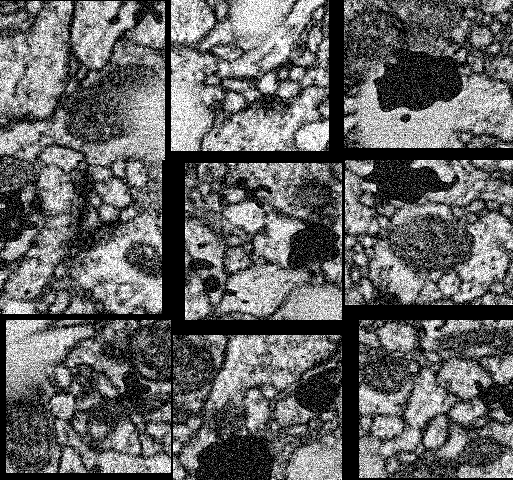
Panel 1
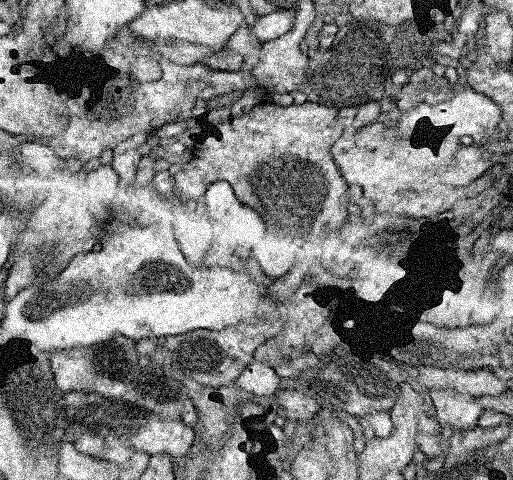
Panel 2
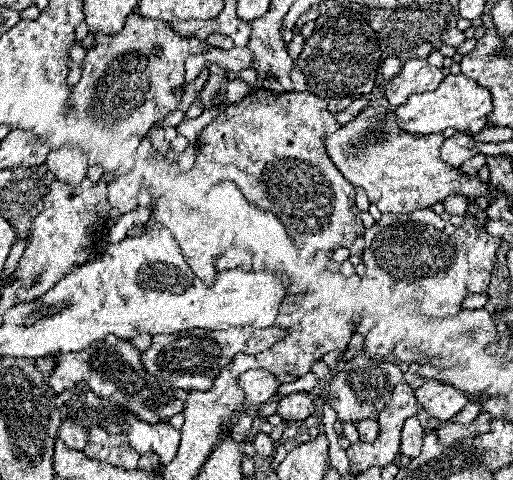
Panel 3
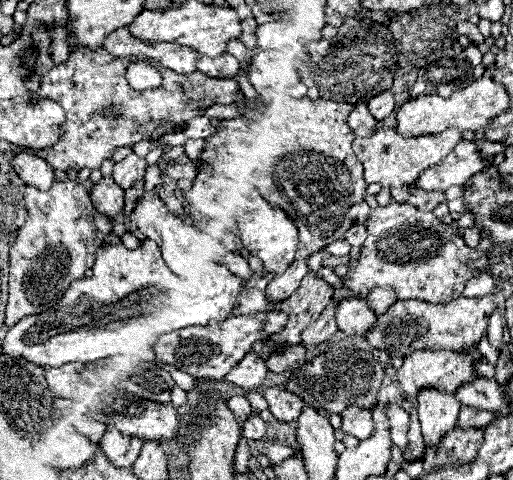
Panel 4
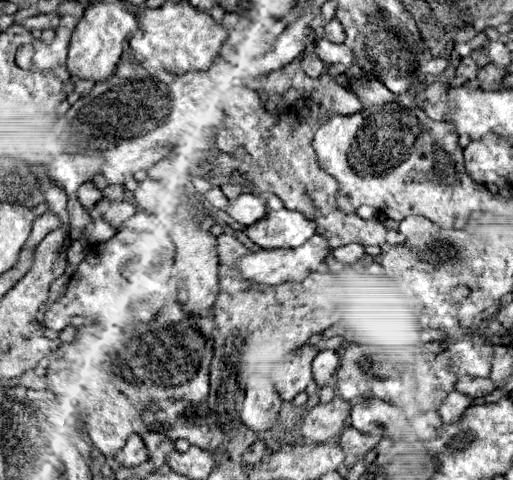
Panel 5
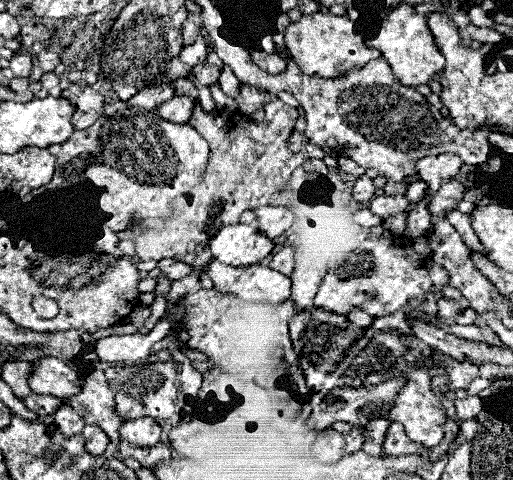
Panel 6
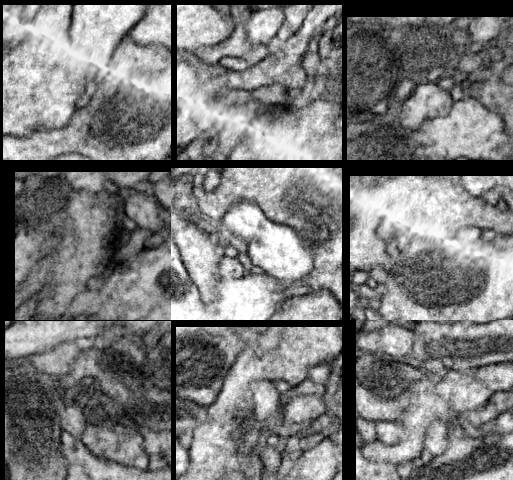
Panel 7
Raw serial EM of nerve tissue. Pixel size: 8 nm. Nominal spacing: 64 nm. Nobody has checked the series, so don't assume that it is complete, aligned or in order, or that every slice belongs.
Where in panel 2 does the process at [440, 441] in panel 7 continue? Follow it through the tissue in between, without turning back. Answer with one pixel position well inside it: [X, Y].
[428, 443]

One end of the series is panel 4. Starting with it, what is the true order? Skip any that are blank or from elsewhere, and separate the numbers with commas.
4, 2, 3, 7, 1, 6, 5

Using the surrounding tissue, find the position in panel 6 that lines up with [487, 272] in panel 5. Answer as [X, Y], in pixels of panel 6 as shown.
[13, 285]

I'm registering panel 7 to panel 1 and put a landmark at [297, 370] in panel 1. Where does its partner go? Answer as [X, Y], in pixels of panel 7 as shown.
[309, 365]

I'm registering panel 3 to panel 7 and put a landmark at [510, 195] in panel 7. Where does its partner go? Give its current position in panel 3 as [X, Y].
[493, 163]

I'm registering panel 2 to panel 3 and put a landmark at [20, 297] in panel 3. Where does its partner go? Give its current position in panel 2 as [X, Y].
[25, 287]

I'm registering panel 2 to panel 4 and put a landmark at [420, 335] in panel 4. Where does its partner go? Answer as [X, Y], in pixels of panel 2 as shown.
[429, 354]

